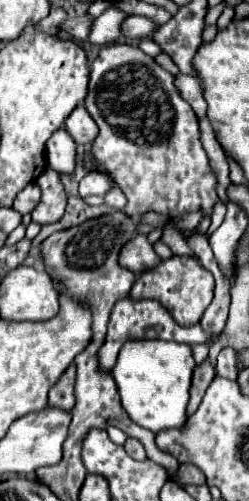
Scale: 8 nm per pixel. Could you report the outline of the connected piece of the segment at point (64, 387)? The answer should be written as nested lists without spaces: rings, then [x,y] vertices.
[[[72,364],[62,376],[60,380],[54,384],[54,388],[50,390],[50,400],[48,406],[52,408],[60,408],[64,412],[70,412],[74,406],[74,376],[76,376],[76,366]]]

